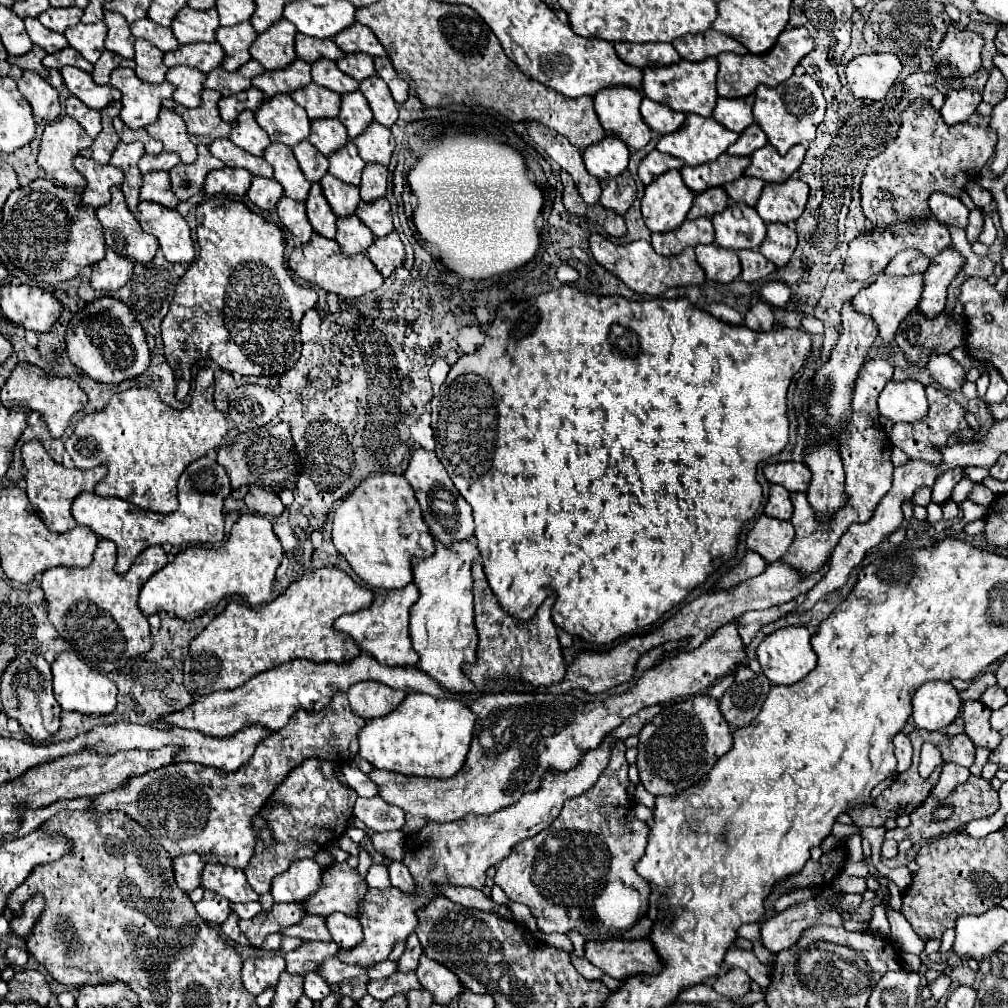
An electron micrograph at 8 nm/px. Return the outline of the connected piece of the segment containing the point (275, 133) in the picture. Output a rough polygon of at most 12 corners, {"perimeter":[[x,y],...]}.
{"perimeter":[[292,98],[266,100],[256,122],[272,142],[296,146],[310,120]]}

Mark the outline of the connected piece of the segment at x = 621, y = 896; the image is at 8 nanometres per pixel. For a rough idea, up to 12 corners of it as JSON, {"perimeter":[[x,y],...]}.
{"perimeter":[[626,746],[498,862],[542,932],[620,938],[648,910]]}

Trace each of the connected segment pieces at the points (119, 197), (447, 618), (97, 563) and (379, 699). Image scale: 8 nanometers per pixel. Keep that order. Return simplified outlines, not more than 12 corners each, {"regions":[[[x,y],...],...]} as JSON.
{"regions":[[[120,188],[96,210],[106,246],[146,264],[158,240],[128,210]],[[472,542],[412,558],[416,668],[450,694],[478,646]],[[114,542],[88,568],[40,580],[50,622],[98,672],[152,648],[142,584],[168,564],[148,546],[116,574]],[[364,680],[350,686],[352,710],[372,720],[386,716],[408,690]]]}

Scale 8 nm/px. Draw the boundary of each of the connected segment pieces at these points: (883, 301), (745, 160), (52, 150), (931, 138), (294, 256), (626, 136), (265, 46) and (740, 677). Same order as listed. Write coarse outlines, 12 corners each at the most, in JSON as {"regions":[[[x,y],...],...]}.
{"regions":[[[880,274],[852,304],[884,344],[918,306],[922,274]],[[722,154],[706,166],[684,166],[680,174],[694,194],[734,182],[750,156]],[[70,116],[44,128],[38,166],[86,188],[72,166],[94,140]],[[928,100],[870,158],[860,206],[876,230],[930,218],[994,154],[990,118],[946,126]],[[336,240],[290,254],[294,276],[344,298],[380,288],[366,254],[342,254]],[[606,88],[594,108],[606,136],[634,150],[650,142],[642,94]],[[280,20],[250,54],[266,70],[284,70],[298,54],[294,24]],[[738,668],[718,702],[732,728],[758,716],[770,682]]]}

